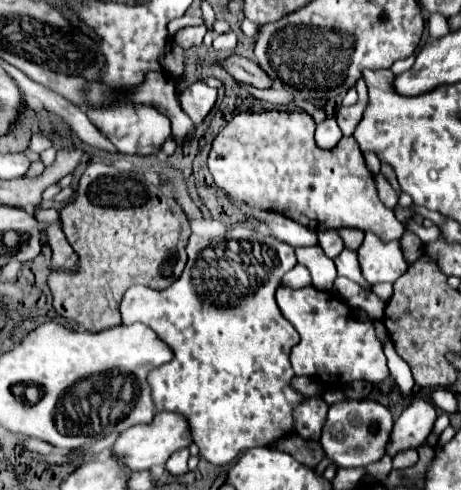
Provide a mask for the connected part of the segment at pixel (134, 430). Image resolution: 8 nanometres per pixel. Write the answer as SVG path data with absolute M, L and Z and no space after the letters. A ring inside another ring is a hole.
M160 412L154 416L154 420L150 424L132 426L130 430L124 430L120 434L118 442L114 442L112 454L130 470L148 470L156 464L166 464L166 460L170 458L172 452L176 452L180 448L188 448L190 442L192 442L192 436L190 436L186 420L174 412Z

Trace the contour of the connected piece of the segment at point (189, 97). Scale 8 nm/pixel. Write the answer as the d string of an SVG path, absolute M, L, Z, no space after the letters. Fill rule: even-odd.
M194 82L180 94L182 110L192 118L194 124L202 124L208 112L216 102L216 88L206 86L204 82Z

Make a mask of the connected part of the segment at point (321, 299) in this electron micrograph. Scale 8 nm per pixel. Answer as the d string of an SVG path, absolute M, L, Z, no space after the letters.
M280 286L276 290L276 302L282 316L292 322L300 334L300 342L290 352L290 364L296 376L310 376L334 388L354 380L368 380L378 384L390 376L374 322L370 318L364 322L356 320L352 310L346 308L346 304L336 294L330 298L328 290L318 290L314 286L300 290Z

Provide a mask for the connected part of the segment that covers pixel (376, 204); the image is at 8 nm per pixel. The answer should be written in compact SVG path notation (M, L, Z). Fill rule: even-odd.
M268 110L258 114L236 114L224 130L214 138L212 152L208 158L208 168L214 176L218 188L222 188L230 198L244 202L250 208L280 212L302 226L322 232L340 228L358 228L362 232L378 234L384 242L400 240L404 234L402 222L394 216L394 210L386 208L376 194L374 176L364 164L364 156L358 150L354 138L342 138L334 150L320 150L314 142L314 122L304 110L280 112Z

